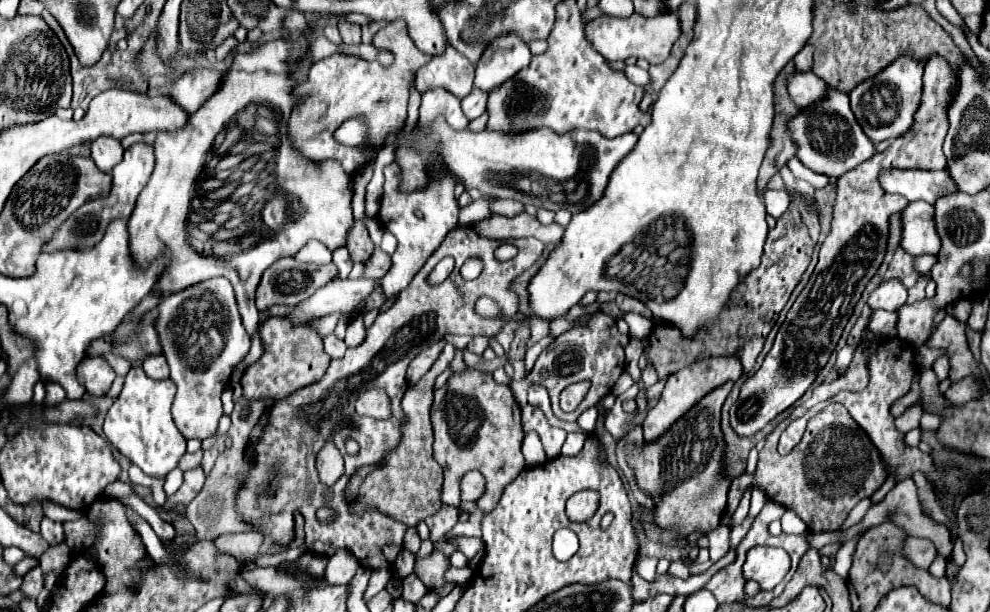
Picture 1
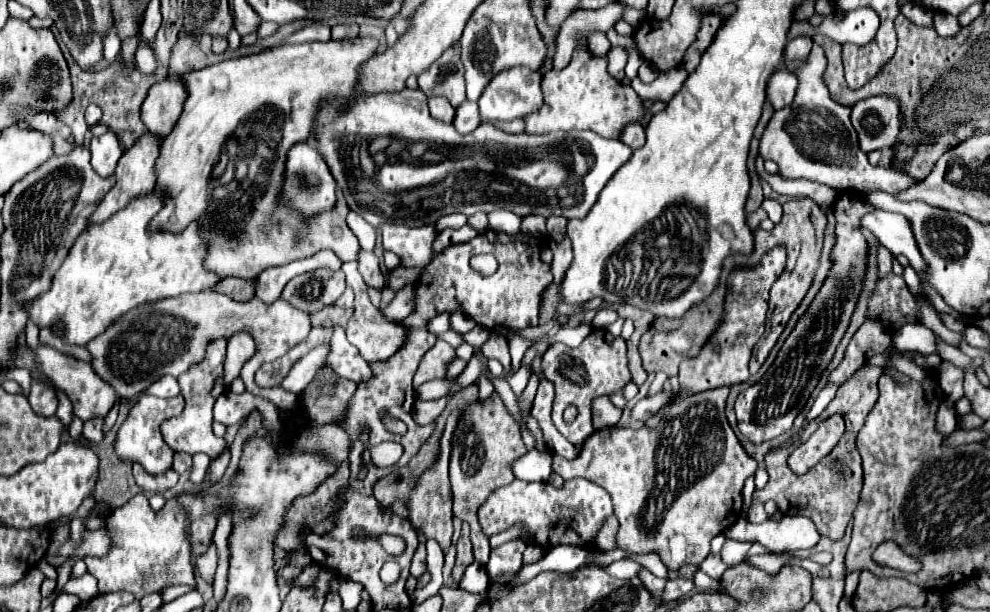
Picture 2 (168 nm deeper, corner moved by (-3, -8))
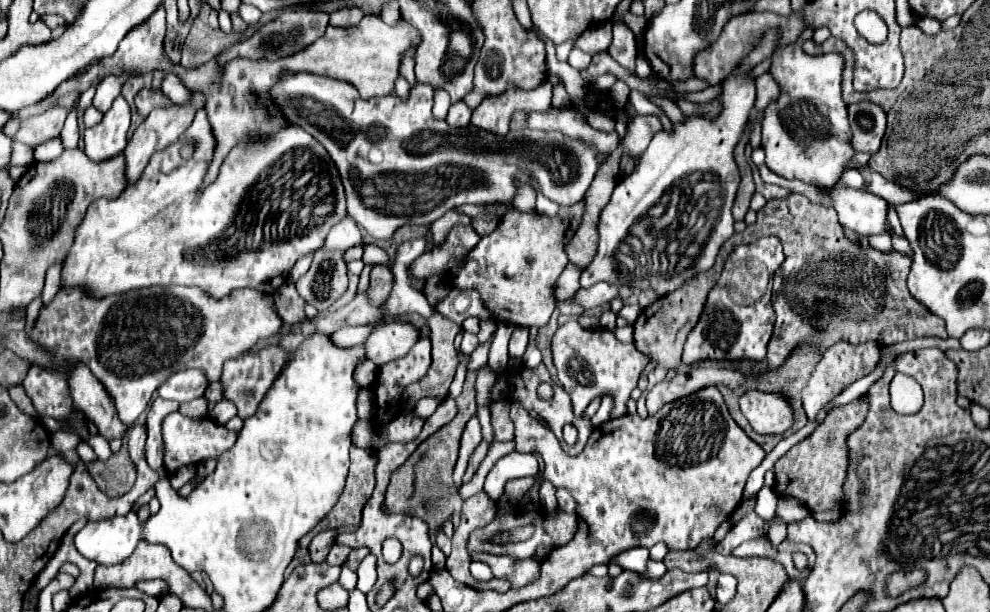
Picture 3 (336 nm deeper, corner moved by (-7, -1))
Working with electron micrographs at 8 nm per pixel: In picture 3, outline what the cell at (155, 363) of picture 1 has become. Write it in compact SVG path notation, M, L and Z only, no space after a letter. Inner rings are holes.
M182 370L172 374L160 388L158 396L176 402L190 402L204 394L208 386L208 378L202 370Z

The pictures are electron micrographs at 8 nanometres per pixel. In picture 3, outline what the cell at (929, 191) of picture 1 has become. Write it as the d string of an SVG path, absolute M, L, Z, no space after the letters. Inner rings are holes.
M794 42L786 48L778 48L772 52L772 64L770 64L770 74L774 78L774 82L778 82L780 86L780 96L776 98L776 102L768 104L768 108L764 110L764 120L762 120L762 150L766 152L766 166L776 172L778 176L784 176L788 180L802 180L802 182L816 182L820 186L834 186L838 182L838 178L842 176L842 170L844 170L844 164L846 160L854 154L854 150L850 148L850 126L848 126L848 108L846 104L842 102L842 70L844 70L844 56L842 54L820 54L820 56L808 56L802 48L800 48L800 42Z

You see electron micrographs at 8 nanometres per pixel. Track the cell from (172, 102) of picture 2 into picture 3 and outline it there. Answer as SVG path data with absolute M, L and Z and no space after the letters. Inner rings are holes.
M142 88L142 90L136 94L134 102L136 102L138 114L142 114L144 118L146 118L154 108L158 108L158 106L170 106L170 104L172 104L162 92L152 92L152 90L148 90L148 88Z

